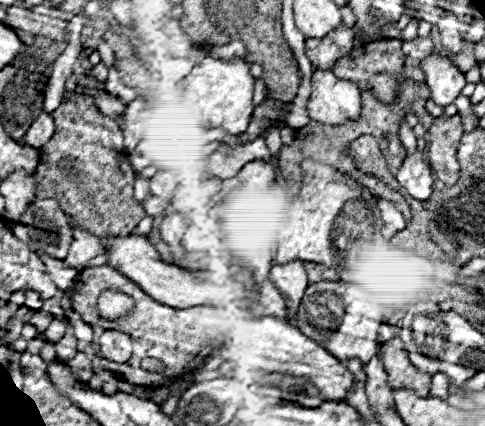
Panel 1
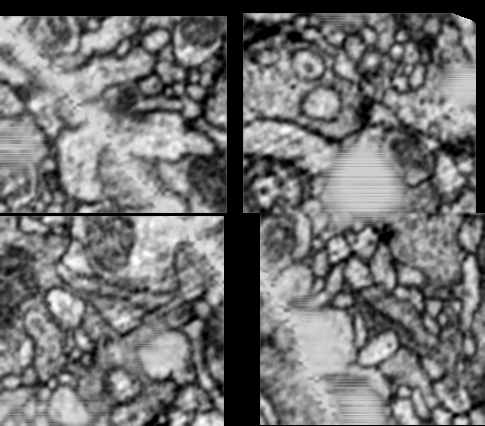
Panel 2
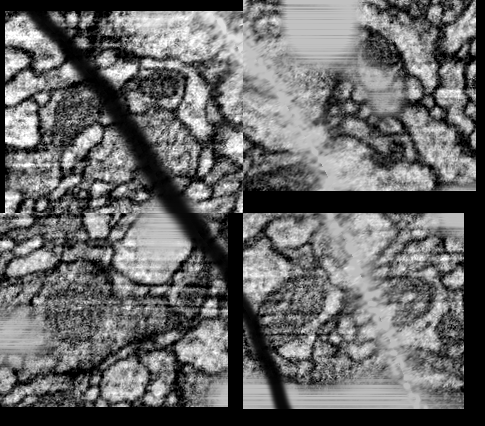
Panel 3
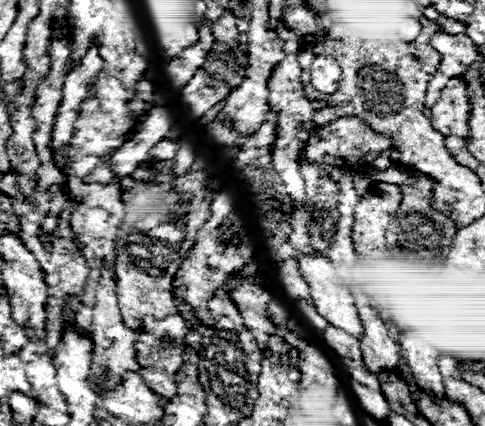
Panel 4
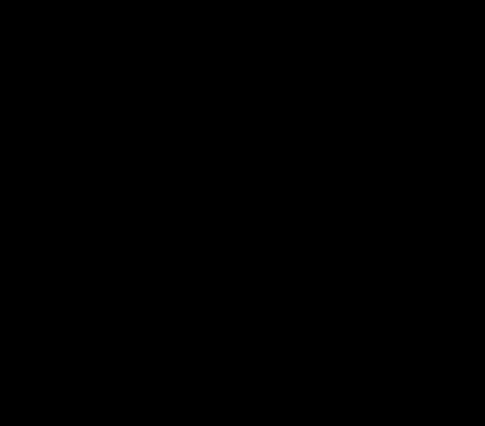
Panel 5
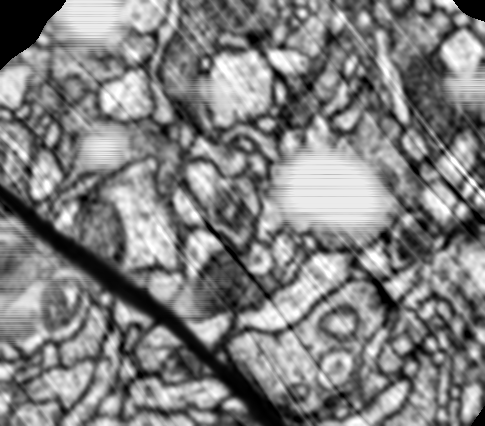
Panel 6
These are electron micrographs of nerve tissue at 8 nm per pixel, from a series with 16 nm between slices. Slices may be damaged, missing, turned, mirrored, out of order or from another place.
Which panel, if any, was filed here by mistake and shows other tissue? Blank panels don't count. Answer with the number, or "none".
4

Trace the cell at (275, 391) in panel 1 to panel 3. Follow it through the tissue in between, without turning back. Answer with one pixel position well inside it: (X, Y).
(389, 126)

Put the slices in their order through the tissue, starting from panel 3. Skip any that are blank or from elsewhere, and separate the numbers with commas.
3, 2, 1, 6

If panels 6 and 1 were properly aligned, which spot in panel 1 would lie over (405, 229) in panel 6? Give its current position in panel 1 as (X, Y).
(52, 217)

